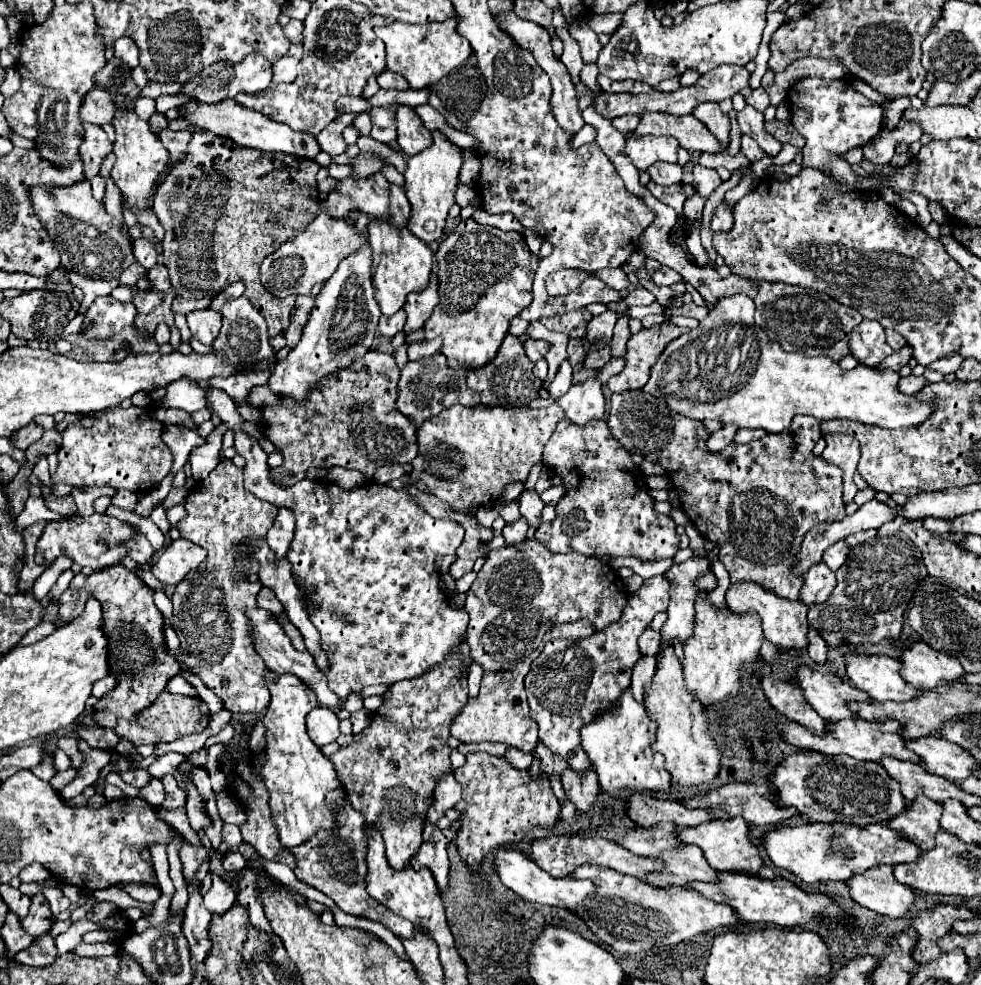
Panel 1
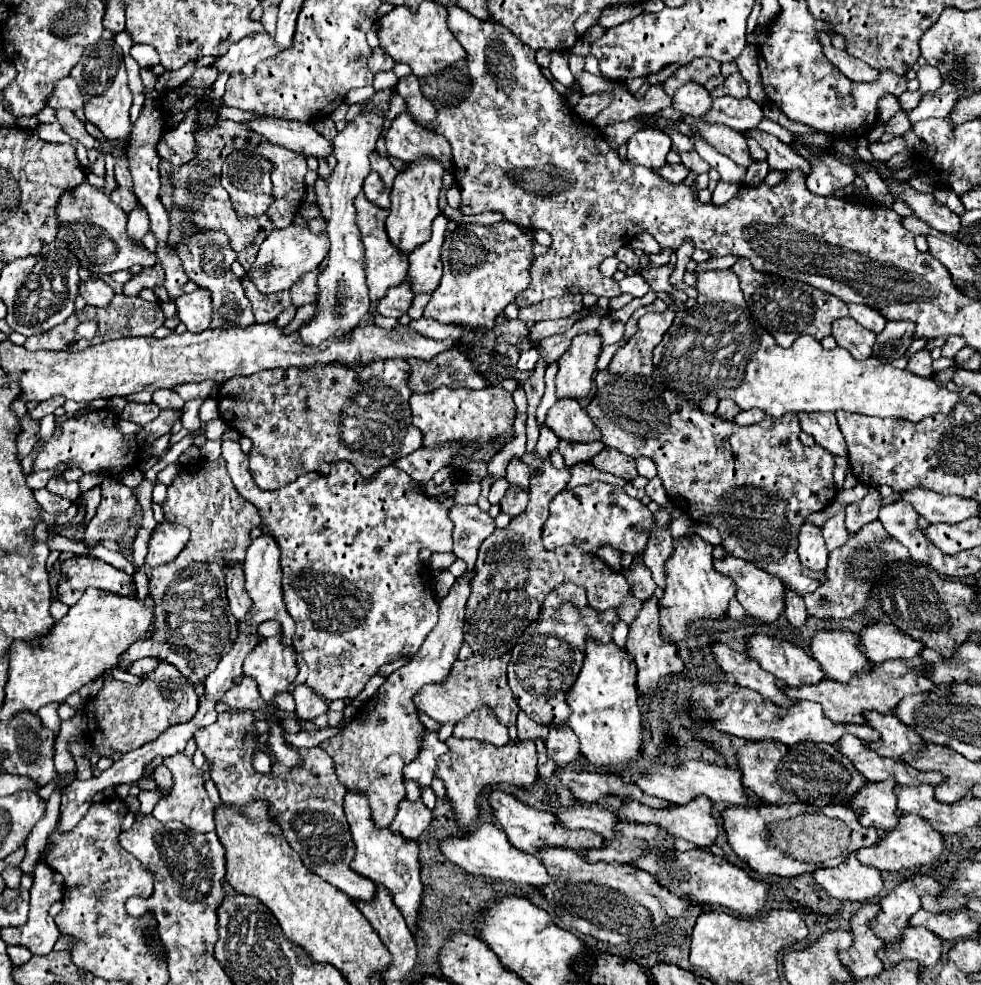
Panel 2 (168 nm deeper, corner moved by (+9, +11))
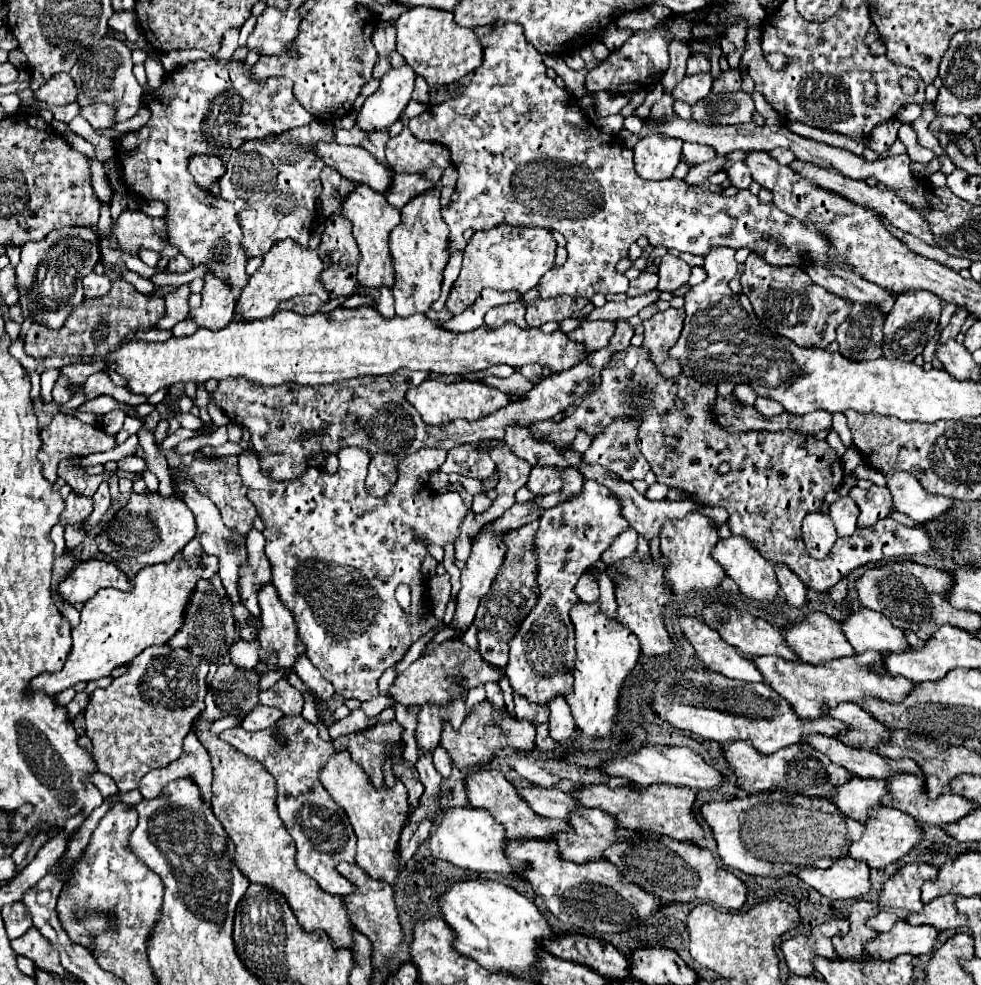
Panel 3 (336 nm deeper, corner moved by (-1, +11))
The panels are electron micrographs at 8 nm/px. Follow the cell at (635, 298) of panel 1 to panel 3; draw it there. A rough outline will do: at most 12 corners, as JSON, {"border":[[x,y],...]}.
{"border":[[644,270],[630,280],[628,296],[640,296],[656,290],[658,276]]}

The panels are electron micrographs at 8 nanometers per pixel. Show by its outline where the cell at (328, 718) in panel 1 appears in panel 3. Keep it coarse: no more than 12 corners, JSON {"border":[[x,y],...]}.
{"border":[[298,660],[294,672],[310,692],[328,702],[334,686],[306,660]]}

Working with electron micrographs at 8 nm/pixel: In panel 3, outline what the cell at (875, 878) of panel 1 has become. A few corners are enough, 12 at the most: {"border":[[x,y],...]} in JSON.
{"border":[[840,858],[798,876],[830,900],[872,890],[870,866]]}

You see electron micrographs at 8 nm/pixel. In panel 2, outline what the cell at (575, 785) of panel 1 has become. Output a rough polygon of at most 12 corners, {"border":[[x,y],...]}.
{"border":[[550,724],[544,740],[548,758],[566,766],[580,756],[576,734]]}

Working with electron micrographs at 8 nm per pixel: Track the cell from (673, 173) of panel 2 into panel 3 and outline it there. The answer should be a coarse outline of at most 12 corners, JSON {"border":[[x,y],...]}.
{"border":[[724,156],[690,166],[684,180],[700,186],[712,172],[722,170]]}

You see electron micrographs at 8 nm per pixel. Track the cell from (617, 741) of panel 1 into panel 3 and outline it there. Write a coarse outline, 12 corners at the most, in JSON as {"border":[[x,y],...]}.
{"border":[[598,602],[570,610],[578,730],[612,738],[638,638]]}

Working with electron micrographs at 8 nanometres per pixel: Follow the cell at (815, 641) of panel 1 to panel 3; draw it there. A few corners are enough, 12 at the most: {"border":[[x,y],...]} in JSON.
{"border":[[776,566],[776,576],[786,602],[806,606],[806,586],[786,566]]}

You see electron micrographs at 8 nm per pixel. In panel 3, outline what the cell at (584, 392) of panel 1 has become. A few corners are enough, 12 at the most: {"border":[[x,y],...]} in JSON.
{"border":[[584,322],[568,338],[586,344],[586,354],[606,348],[614,322]]}

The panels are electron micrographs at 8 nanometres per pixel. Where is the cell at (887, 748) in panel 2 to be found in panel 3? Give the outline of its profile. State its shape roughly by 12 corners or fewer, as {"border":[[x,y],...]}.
{"border":[[842,702],[828,716],[848,724],[837,738],[850,747],[872,750],[890,740],[860,704]]}

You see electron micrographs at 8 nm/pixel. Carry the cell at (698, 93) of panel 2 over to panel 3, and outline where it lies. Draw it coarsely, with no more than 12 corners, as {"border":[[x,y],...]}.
{"border":[[694,74],[678,82],[674,100],[694,106],[712,90],[712,76]]}

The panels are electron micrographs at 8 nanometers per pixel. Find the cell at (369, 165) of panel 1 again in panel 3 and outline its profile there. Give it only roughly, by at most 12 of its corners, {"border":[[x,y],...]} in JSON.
{"border":[[392,68],[364,100],[366,134],[390,128],[410,102],[416,72]]}

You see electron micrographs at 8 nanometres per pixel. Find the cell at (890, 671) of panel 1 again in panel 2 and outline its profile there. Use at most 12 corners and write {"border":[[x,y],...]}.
{"border":[[820,630],[812,658],[832,678],[848,682],[872,664],[856,634]]}

